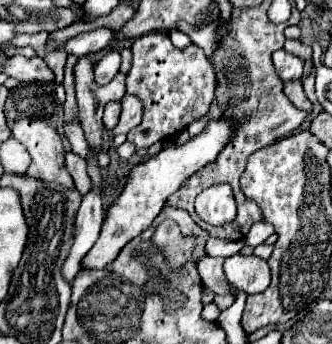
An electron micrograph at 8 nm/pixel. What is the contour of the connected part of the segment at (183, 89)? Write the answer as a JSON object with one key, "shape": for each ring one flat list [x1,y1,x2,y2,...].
{"shape":[[151,32,139,36,133,46,133,66,127,74,125,92,135,94,143,102,143,122,127,134,127,140,137,148,147,148,157,140,171,138,189,122,207,114,217,86,215,70,205,58,203,50,195,44,189,48,175,48,165,32]]}

